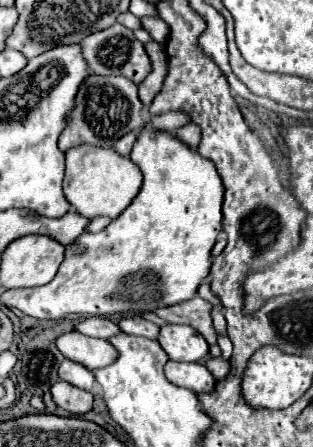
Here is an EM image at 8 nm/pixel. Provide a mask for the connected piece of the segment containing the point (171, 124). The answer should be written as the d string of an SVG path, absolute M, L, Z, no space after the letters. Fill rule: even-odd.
M172 110L172 112L152 116L152 128L160 128L160 130L166 130L166 132L174 132L188 122L190 122L190 114L186 114L182 110Z

